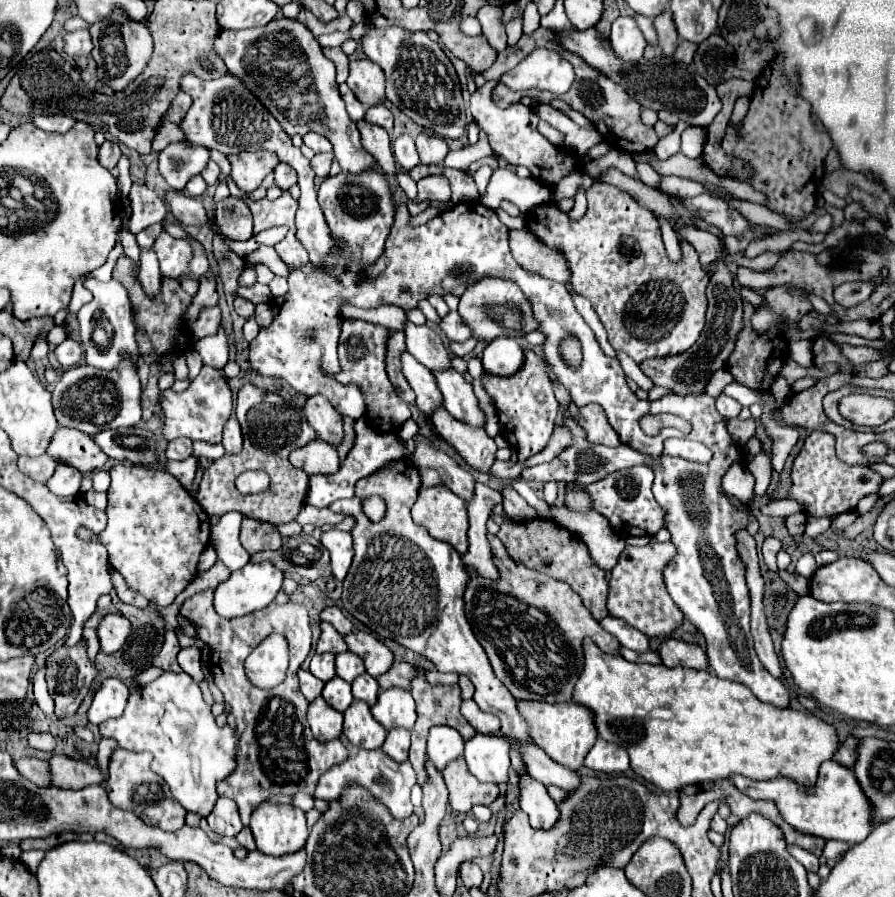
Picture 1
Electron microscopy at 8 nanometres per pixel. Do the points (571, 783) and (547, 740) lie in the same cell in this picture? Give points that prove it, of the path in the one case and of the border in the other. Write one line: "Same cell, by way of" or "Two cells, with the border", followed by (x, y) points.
Two cells, with the border (530, 742), (542, 748), (554, 762), (576, 771)

